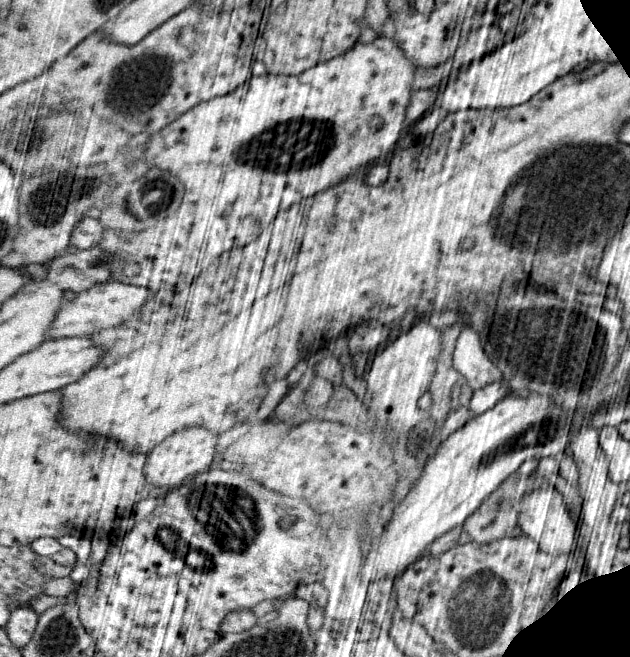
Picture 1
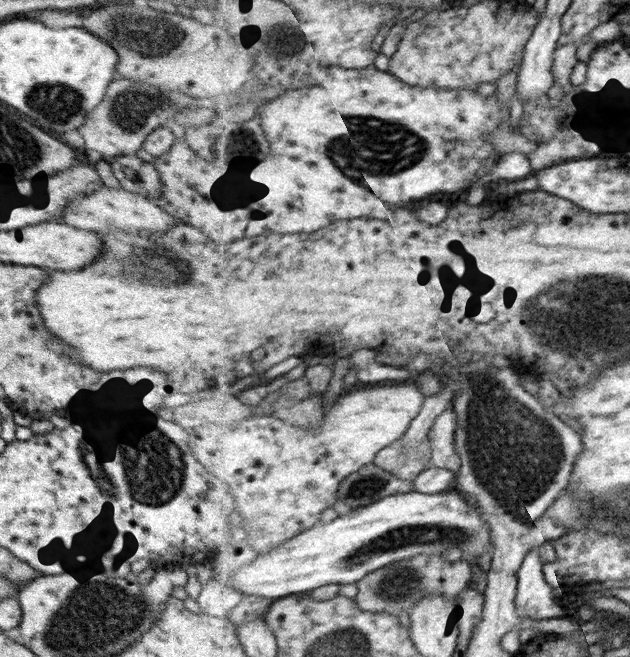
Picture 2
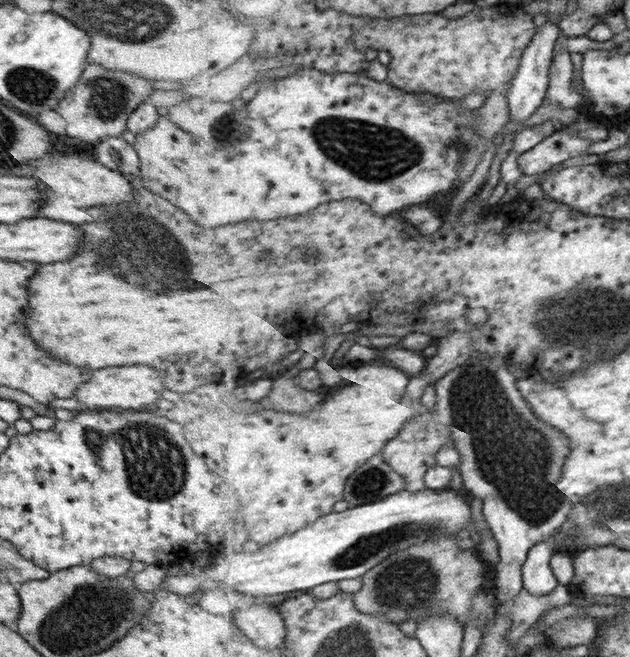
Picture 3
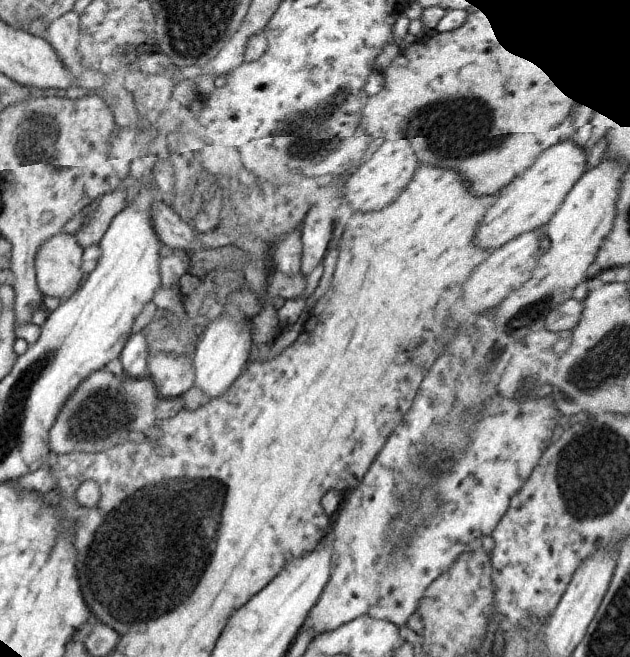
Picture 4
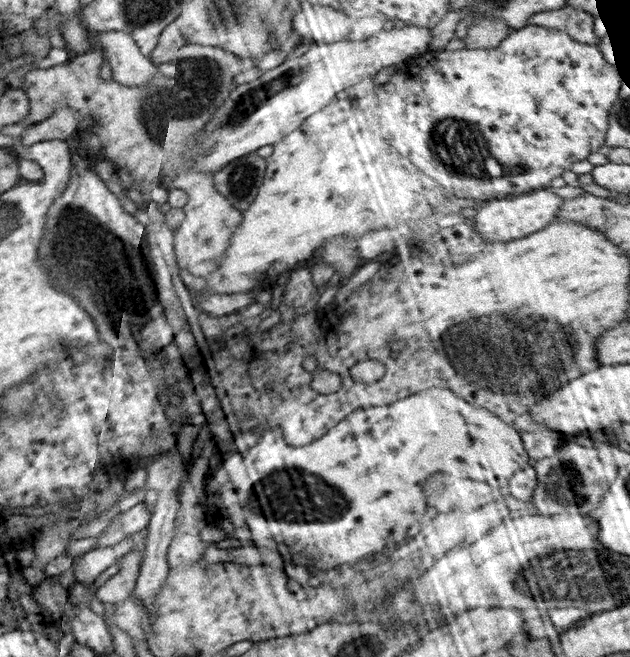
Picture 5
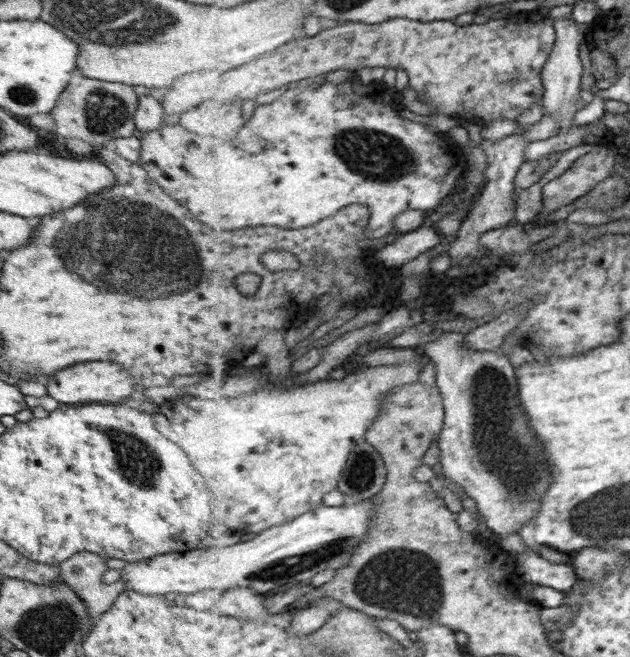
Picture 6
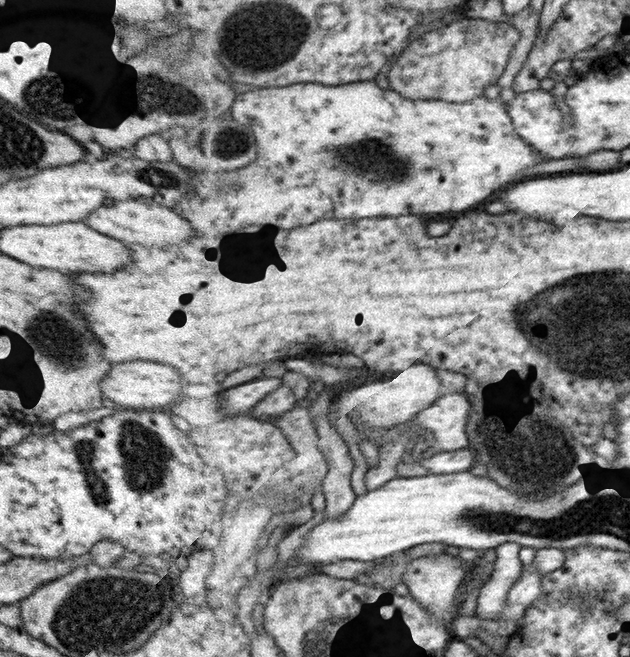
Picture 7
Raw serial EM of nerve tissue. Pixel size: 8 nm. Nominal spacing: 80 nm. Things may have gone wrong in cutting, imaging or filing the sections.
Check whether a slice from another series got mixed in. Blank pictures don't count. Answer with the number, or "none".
none

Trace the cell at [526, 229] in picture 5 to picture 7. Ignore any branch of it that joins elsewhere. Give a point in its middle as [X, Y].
[140, 385]

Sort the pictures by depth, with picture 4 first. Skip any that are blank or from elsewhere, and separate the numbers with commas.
4, 7, 1, 2, 3, 5, 6

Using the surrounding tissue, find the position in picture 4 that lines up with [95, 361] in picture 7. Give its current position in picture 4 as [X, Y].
[435, 143]

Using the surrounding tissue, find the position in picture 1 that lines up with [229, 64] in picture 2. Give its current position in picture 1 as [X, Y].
[106, 127]

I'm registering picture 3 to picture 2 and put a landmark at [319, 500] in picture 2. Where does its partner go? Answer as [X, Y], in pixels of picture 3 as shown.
[324, 495]

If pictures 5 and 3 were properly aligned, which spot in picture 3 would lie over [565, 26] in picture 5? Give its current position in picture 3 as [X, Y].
[22, 563]

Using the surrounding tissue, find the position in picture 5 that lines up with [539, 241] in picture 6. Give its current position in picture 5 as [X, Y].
[117, 448]

